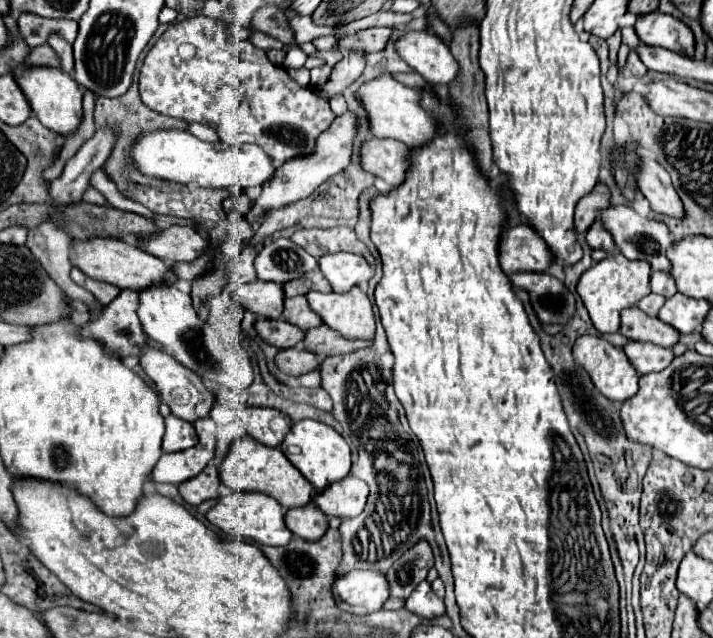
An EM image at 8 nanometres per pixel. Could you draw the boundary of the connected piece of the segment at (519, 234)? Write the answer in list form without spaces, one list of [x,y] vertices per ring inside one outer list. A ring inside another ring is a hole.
[[[528,223],[506,229],[500,239],[500,267],[506,275],[514,271],[544,273],[554,263],[546,241]]]

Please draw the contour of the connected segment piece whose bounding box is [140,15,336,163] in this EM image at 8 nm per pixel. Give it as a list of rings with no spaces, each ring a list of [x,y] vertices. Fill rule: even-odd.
[[[196,15],[170,25],[168,31],[154,43],[140,71],[140,97],[158,113],[172,115],[188,123],[198,121],[212,125],[218,131],[220,141],[232,145],[254,143],[278,163],[294,155],[310,153],[318,133],[328,129],[336,117],[330,105],[318,97],[316,87],[300,87],[286,69],[274,65],[266,57],[266,51],[254,47],[250,41],[236,41],[230,35],[228,23],[206,15]]]

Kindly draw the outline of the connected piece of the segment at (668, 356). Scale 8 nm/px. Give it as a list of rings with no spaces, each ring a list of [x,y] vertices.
[[[628,341],[622,347],[622,351],[626,353],[626,357],[630,359],[630,363],[640,375],[650,371],[662,371],[674,359],[672,349],[658,347],[654,343],[642,343],[642,341]]]

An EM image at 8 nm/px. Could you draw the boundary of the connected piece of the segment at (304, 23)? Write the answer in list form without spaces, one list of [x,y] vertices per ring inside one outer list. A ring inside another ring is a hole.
[[[286,15],[288,19],[288,25],[294,33],[294,39],[298,43],[304,43],[304,41],[312,41],[314,37],[320,37],[320,35],[336,35],[336,37],[342,37],[344,33],[336,33],[334,27],[318,27],[312,23],[312,17],[310,15]]]

